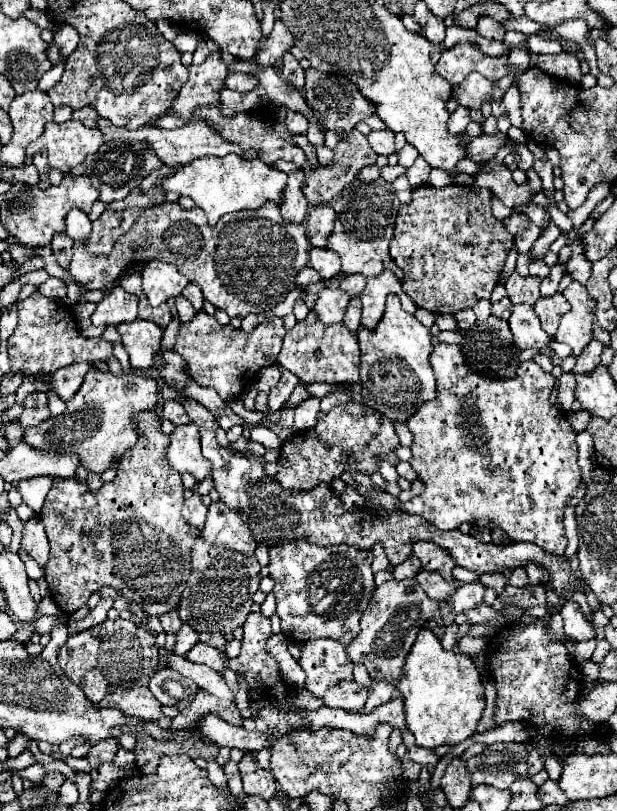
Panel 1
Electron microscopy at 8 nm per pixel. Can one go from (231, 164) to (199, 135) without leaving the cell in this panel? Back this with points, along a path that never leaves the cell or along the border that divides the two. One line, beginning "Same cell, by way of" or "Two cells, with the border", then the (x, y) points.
Two cells, with the border (173, 166), (185, 165), (194, 159), (206, 155), (223, 157), (230, 153), (235, 153), (243, 158), (257, 158)

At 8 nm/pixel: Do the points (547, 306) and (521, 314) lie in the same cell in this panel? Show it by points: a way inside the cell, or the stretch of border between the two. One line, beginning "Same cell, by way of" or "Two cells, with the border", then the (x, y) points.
Two cells, with the border (533, 306), (536, 315), (540, 318), (542, 329), (544, 329), (544, 331), (546, 331), (546, 333), (548, 333), (550, 337), (554, 338)

